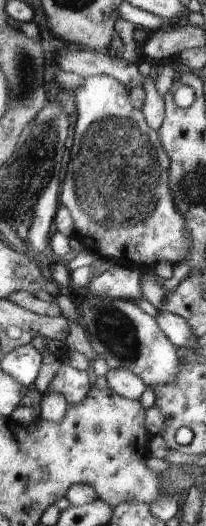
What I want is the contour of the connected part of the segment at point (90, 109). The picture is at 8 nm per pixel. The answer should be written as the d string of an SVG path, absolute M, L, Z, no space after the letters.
M93 75L85 77L84 82L75 91L75 102L77 107L77 121L73 128L73 148L71 148L71 160L67 165L66 177L64 183L60 186L59 204L67 208L71 218L73 218L75 232L81 240L83 246L105 260L111 260L115 265L126 266L130 269L149 269L156 266L159 260L165 260L172 266L180 262L185 262L189 254L189 237L186 237L185 217L177 210L173 202L173 195L169 186L169 167L170 158L168 152L161 144L159 133L152 129L145 120L142 109L136 109L129 98L128 88L117 79L107 75Z

